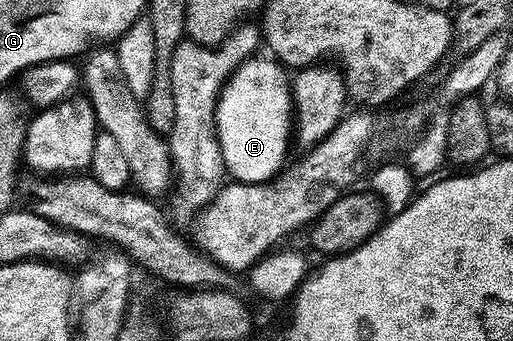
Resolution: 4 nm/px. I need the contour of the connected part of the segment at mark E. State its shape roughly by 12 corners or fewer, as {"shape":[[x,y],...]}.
{"shape":[[251,58],[216,109],[227,174],[270,183],[289,162],[289,72]]}

